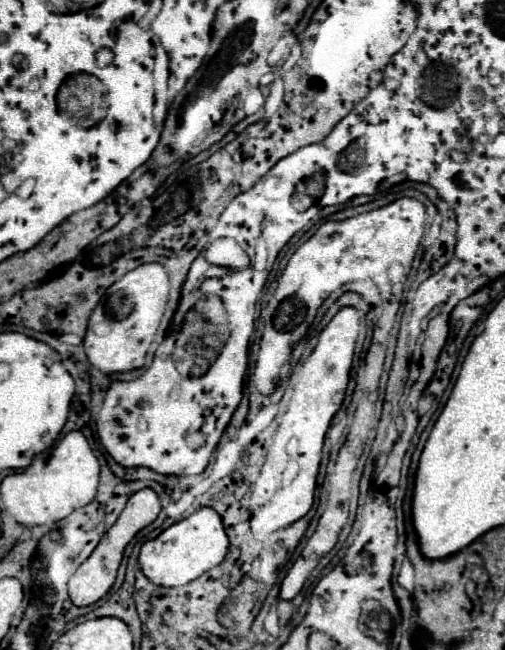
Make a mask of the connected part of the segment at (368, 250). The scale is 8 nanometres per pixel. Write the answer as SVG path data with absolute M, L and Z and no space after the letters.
M400 198L342 222L324 222L316 234L292 254L278 280L278 288L266 306L264 334L252 372L254 386L262 394L274 392L280 366L290 360L292 348L306 334L316 310L330 292L352 280L374 280L386 300L398 300L402 296L402 286L424 234L424 220L426 210L418 200Z

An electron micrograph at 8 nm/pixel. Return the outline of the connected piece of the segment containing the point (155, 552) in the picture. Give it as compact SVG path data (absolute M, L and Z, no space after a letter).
M200 508L188 518L166 528L158 538L148 540L140 550L142 574L158 586L184 586L210 568L218 566L228 552L228 536L222 526L222 518L212 508Z

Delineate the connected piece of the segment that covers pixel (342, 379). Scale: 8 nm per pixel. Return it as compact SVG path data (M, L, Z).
M350 306L340 308L338 314L318 336L318 344L310 358L302 364L298 384L290 398L288 410L282 416L274 444L266 456L258 480L250 492L252 532L256 536L270 534L278 528L286 528L292 522L306 516L314 504L314 488L321 463L322 444L332 416L338 412L350 378L354 346L358 338L360 318Z

